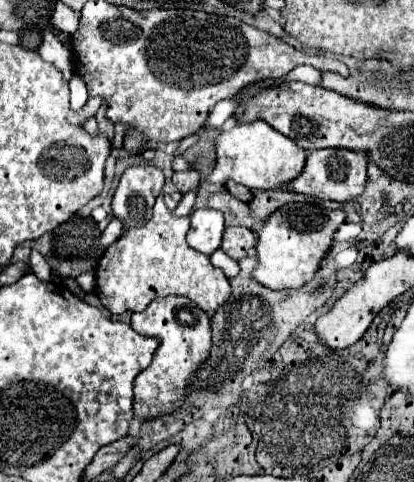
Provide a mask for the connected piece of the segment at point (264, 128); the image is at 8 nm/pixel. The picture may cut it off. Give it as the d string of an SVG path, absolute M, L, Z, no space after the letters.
M265 121L235 125L233 129L223 131L217 137L217 163L213 173L207 177L207 181L225 183L231 179L239 185L249 187L251 191L279 189L303 173L305 159L307 159L305 149L301 149L289 137L275 131Z

